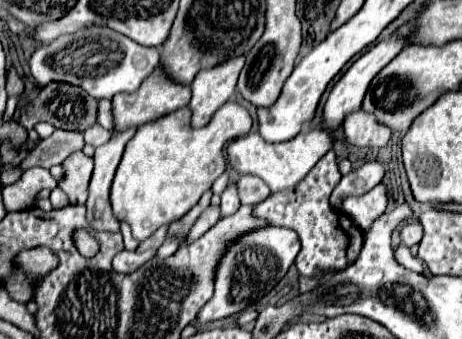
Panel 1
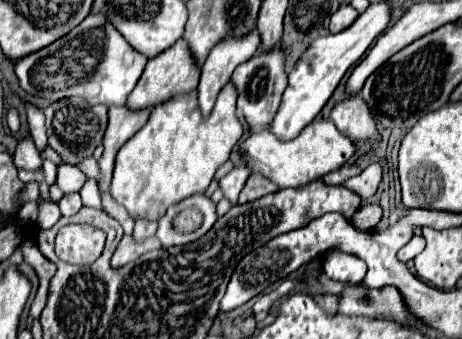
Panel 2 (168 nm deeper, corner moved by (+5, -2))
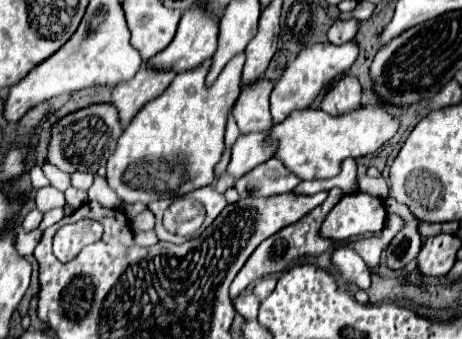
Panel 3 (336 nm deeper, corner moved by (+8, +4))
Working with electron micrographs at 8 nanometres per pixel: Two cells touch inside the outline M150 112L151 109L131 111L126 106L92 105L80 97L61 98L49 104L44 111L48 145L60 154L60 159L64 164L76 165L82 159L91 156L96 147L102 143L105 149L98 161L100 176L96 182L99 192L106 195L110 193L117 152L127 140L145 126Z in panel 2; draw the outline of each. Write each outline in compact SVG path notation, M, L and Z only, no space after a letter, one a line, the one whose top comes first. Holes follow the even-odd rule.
M80 97L61 98L49 104L44 111L48 145L60 154L64 164L76 165L93 154L102 143L108 123L108 107L92 105Z
M126 106L108 107L108 123L102 141L102 146L105 149L98 161L100 176L99 179L96 179L99 192L102 195L110 193L117 152L127 140L135 136L137 131L145 126L150 112L151 109L131 111Z

